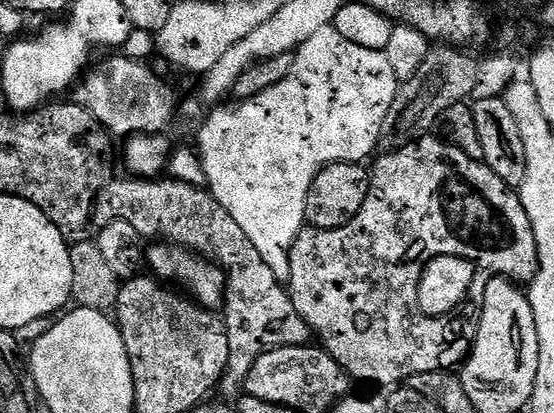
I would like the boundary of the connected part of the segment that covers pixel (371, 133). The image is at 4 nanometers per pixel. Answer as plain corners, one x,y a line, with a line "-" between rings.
333,26
325,28
294,53
292,70
288,70
284,82
276,82
272,90
241,101
238,109
215,107
198,132
202,162
190,149
176,148
171,153
169,175
189,185
207,186
256,246
260,258
268,262
272,274
280,281
289,281
290,251
306,224
306,203
316,174
330,164
356,164
375,155
374,147
379,147
382,138
382,123
388,118
388,110
392,110
399,87
385,52
364,50
364,46
348,42

